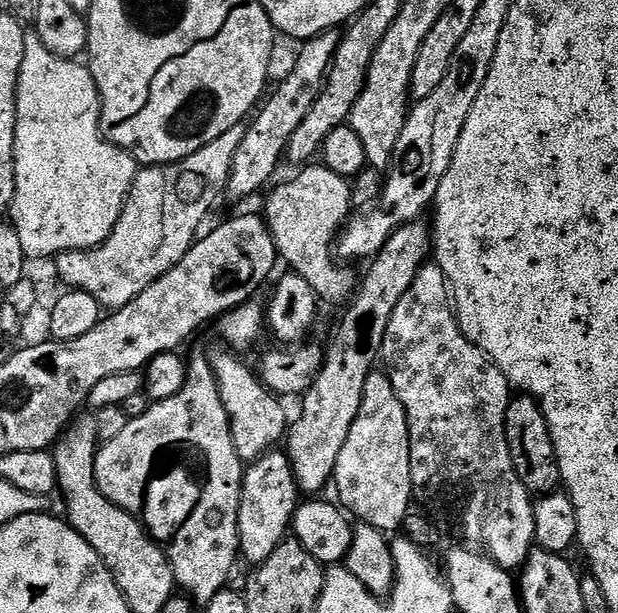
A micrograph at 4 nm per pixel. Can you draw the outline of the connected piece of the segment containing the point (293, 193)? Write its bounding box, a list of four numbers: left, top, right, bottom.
[262,164,358,303]

